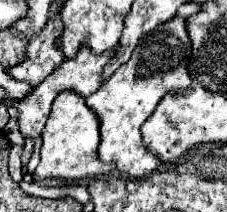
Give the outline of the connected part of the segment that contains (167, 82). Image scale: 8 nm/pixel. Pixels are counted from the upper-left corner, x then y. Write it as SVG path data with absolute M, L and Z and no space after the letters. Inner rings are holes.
M175 16L169 22L159 24L153 32L149 32L149 36L143 36L129 62L119 66L115 74L87 98L87 106L97 114L101 122L101 162L115 162L117 170L127 178L145 178L159 168L159 158L155 158L143 144L141 126L153 114L157 102L167 92L189 88L189 56L191 44L185 28L185 18Z

